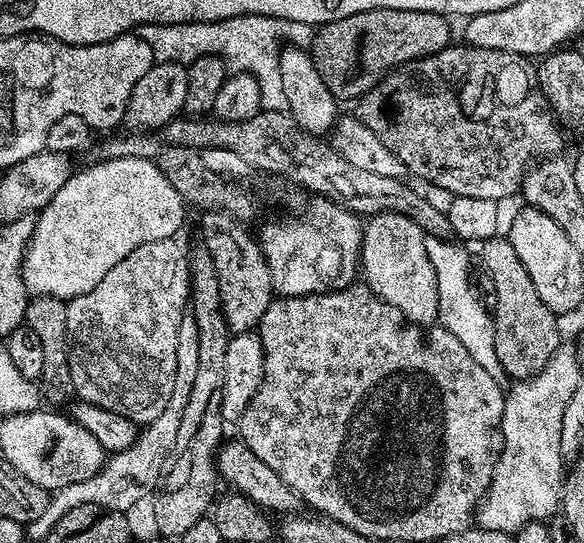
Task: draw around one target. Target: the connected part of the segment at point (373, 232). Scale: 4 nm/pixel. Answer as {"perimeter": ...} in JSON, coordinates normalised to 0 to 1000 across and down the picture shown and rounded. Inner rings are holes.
{"perimeter":[[[656,389],[651,396],[637,396],[627,405],[622,420],[622,459],[618,464],[618,514],[620,519],[632,530],[647,551],[658,551],[666,562],[673,562],[673,569],[687,569],[690,582],[704,595],[716,595],[719,599],[738,599],[750,589],[750,521],[748,503],[738,481],[735,481],[735,466],[728,462],[728,429],[724,424],[707,409],[707,405],[687,392],[673,392],[671,389]]]}

